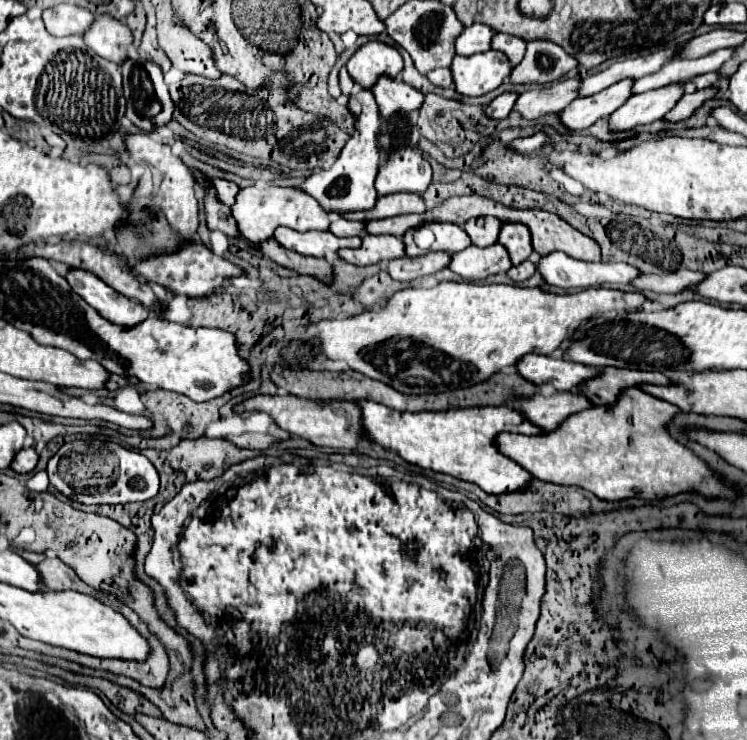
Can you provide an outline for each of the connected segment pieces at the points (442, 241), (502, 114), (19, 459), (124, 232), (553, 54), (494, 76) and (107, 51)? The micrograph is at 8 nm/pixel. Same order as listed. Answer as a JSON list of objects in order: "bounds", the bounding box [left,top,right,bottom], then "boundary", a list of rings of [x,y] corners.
[{"bounds":[429,222,471,254],"boundary":[[[429,222],[429,230],[433,230],[433,234],[435,234],[435,242],[433,242],[431,250],[441,250],[441,252],[455,254],[455,252],[465,250],[471,244],[465,230],[457,224]]]},{"bounds":[485,92,517,120],"boundary":[[[505,92],[505,94],[497,96],[497,98],[485,108],[485,114],[487,114],[489,118],[493,118],[493,120],[507,118],[509,112],[511,112],[511,108],[513,108],[513,104],[515,104],[515,98],[517,98],[515,92]]]},{"bounds":[11,448,39,474],"boundary":[[[23,448],[23,450],[19,450],[17,456],[13,458],[11,468],[13,468],[15,472],[19,472],[19,474],[31,472],[31,470],[37,466],[37,460],[39,460],[39,456],[37,456],[37,452],[35,452],[33,448]]]},{"bounds":[117,134,199,262],"boundary":[[[129,134],[125,136],[125,142],[131,158],[145,166],[145,174],[141,176],[139,186],[127,206],[127,224],[117,232],[121,254],[127,256],[129,262],[135,262],[151,254],[173,252],[181,242],[193,240],[195,228],[199,226],[199,208],[193,190],[195,178],[181,158],[171,154],[167,144],[143,134]]]},{"bounds":[511,40,579,84],"boundary":[[[549,40],[527,42],[525,58],[511,72],[513,84],[549,84],[563,78],[579,62]]]},{"bounds":[449,50,511,96],"boundary":[[[487,50],[467,58],[455,56],[449,68],[455,90],[463,96],[483,96],[501,86],[503,78],[511,72],[507,56],[495,50]]]},{"bounds":[83,16,133,66],"boundary":[[[97,16],[83,40],[91,50],[95,50],[95,54],[121,66],[121,62],[127,60],[127,48],[133,44],[133,34],[123,22],[115,18]]]}]

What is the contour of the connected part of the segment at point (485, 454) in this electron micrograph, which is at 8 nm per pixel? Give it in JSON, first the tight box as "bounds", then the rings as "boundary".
{"bounds":[359,402,545,494],"boundary":[[[359,402],[363,410],[365,436],[383,448],[393,448],[401,458],[421,468],[451,474],[459,480],[477,484],[487,494],[519,492],[529,486],[533,476],[523,470],[517,462],[497,450],[499,432],[515,434],[545,434],[543,428],[531,426],[523,414],[509,406],[483,406],[483,408],[461,408],[445,412],[399,412],[379,402]]]}

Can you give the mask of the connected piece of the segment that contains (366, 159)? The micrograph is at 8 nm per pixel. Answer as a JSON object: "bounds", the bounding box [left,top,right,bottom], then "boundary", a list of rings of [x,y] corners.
{"bounds":[299,90,383,214],"boundary":[[[355,90],[349,98],[349,110],[355,114],[355,134],[345,144],[343,152],[339,154],[337,162],[327,172],[311,174],[299,190],[311,194],[327,212],[341,214],[351,210],[371,210],[377,202],[375,190],[375,176],[381,162],[381,148],[379,148],[379,132],[383,128],[383,120],[375,106],[375,98],[371,90]]]}

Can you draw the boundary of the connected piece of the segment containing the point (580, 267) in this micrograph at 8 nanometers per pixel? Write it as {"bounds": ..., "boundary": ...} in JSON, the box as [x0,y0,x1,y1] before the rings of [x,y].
{"bounds":[537,252,639,288],"boundary":[[[551,252],[537,264],[543,280],[557,288],[591,288],[607,282],[629,284],[639,276],[639,270],[629,264],[581,262],[563,252]]]}

